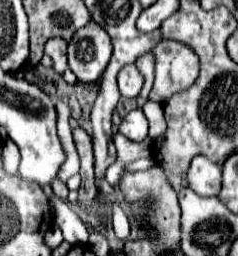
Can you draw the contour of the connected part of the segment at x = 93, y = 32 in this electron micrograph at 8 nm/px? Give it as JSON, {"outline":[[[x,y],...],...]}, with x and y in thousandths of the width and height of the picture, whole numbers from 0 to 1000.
{"outline":[[[378,82],[328,113],[286,176],[286,254],[345,324],[403,324],[471,215],[462,137]]]}

